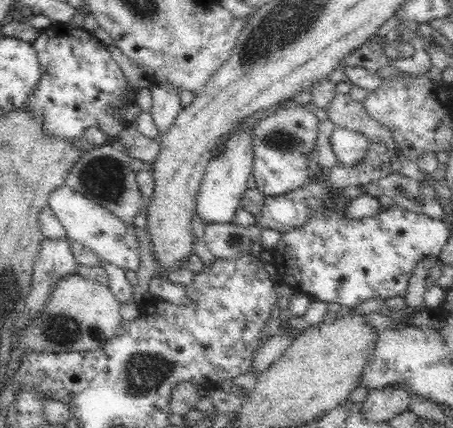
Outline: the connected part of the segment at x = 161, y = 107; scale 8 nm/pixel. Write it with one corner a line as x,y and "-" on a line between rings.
151,83
149,88
152,93
151,119
159,136
165,136
182,110
180,94
168,83

